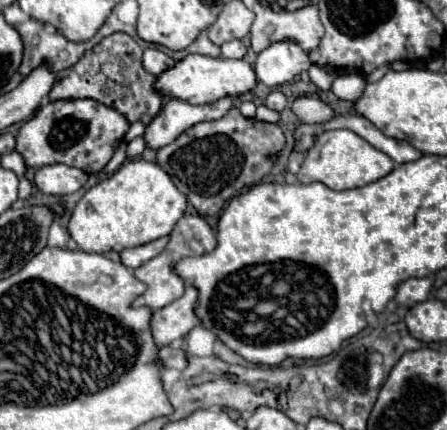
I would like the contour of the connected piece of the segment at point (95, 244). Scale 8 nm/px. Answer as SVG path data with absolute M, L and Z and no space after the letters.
M129 161L81 197L71 211L69 235L81 251L123 251L169 235L185 213L185 207L187 197L173 185L171 177L157 163Z

